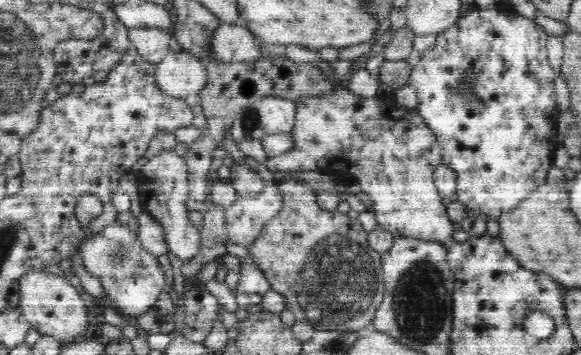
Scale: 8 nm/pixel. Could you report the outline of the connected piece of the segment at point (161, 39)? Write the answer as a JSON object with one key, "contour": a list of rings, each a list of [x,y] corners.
{"contour":[[[130,28],[127,32],[133,46],[148,61],[151,67],[157,65],[171,51],[170,38],[173,33],[162,28]]]}

